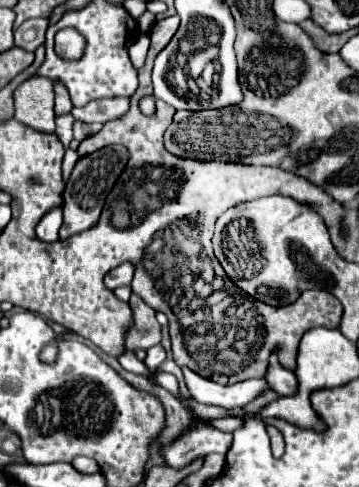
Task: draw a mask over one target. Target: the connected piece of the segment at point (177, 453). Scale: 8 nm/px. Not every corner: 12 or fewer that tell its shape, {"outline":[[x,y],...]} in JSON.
{"outline":[[199,422],[163,450],[181,470],[211,452],[225,454],[233,436]]}

